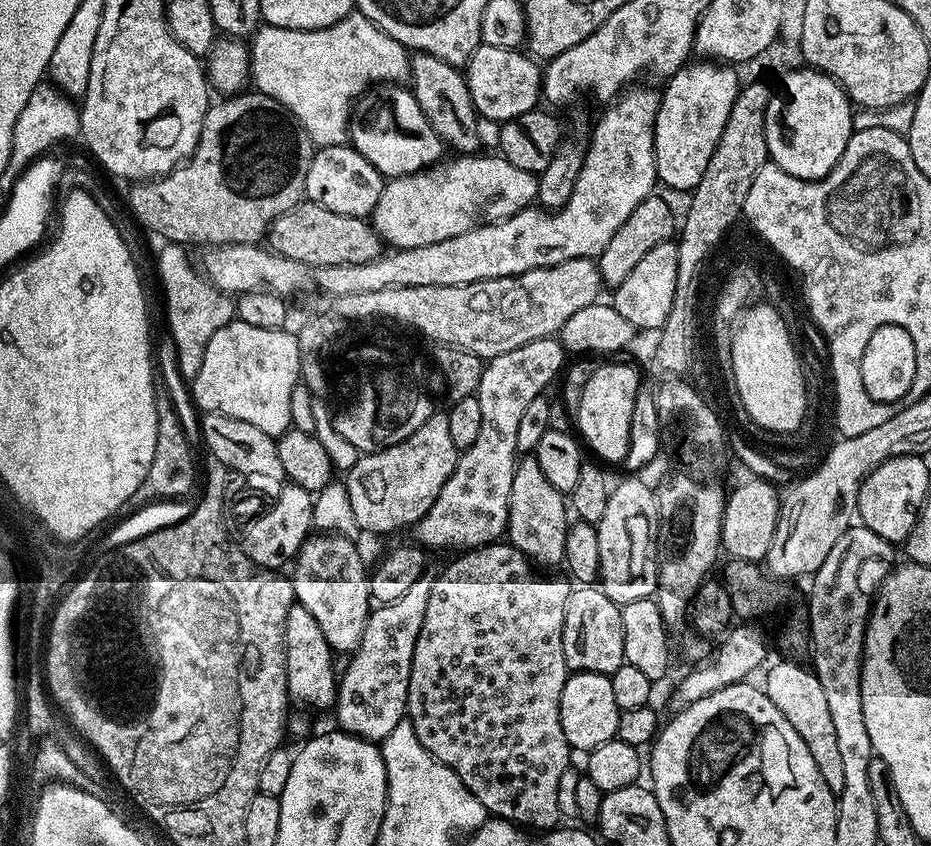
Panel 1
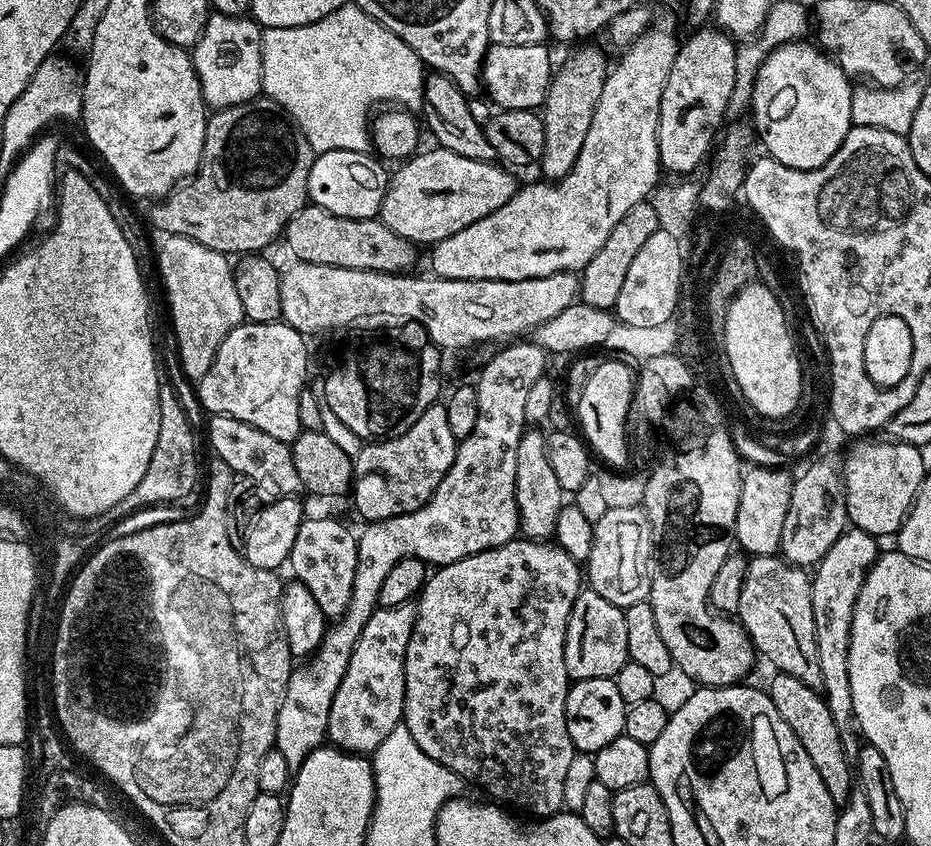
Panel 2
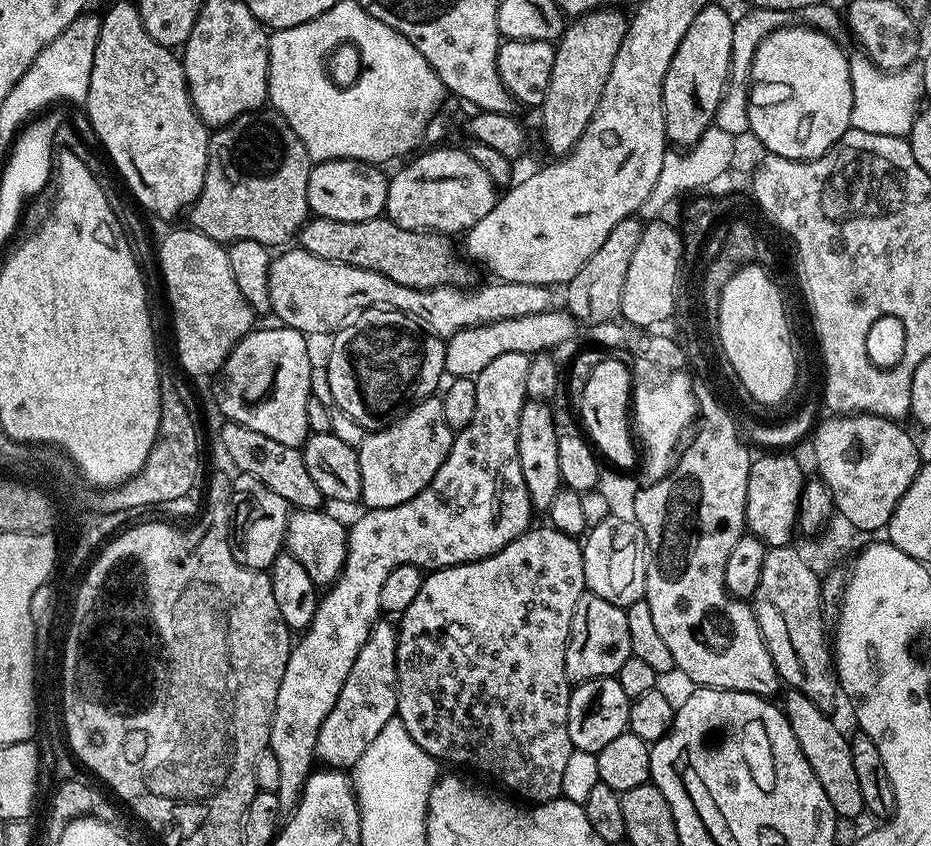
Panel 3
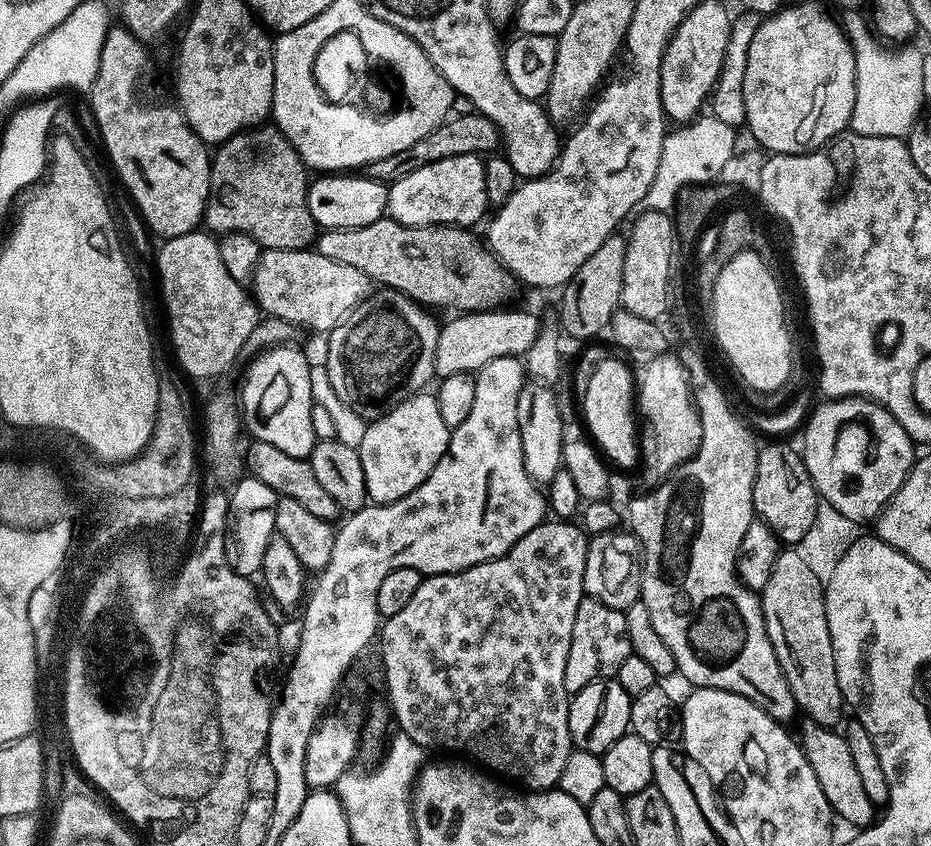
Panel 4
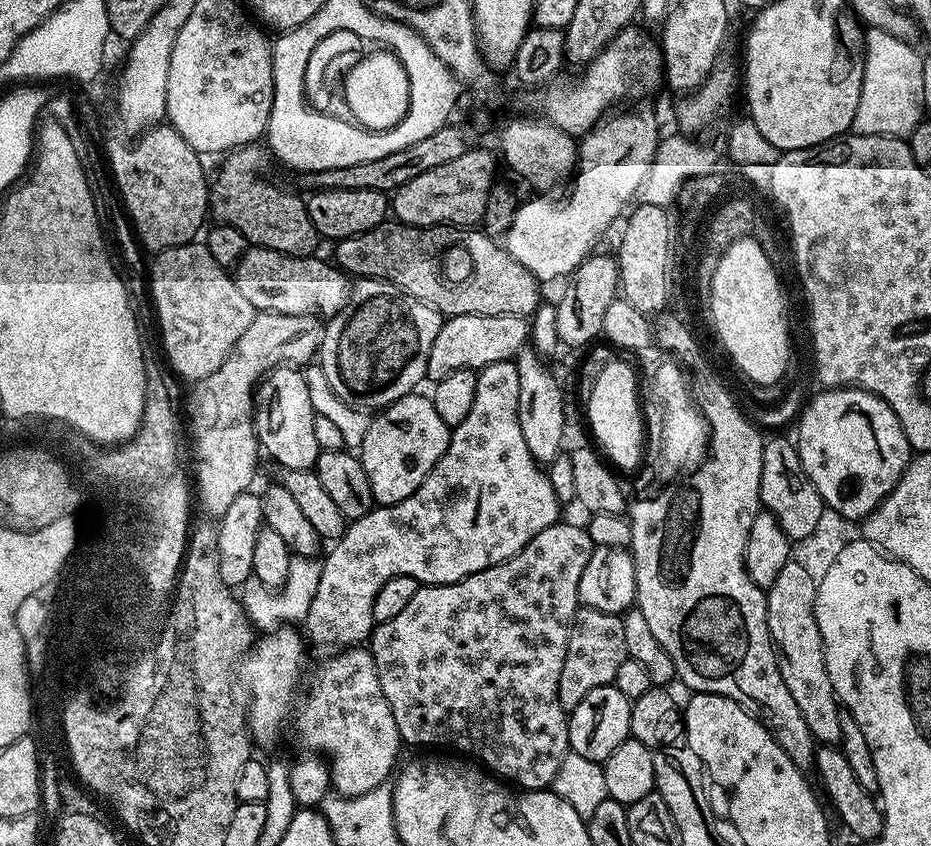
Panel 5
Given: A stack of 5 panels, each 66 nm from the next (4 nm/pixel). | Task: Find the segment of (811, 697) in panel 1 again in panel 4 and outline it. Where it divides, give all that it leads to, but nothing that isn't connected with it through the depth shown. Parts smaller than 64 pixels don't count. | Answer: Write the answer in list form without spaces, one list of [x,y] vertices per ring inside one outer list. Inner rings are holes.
[[[811,722],[805,723],[804,740],[802,739],[802,747],[804,750],[804,757],[806,762],[810,762],[810,770],[814,770],[814,778],[818,778],[818,786],[822,786],[822,794],[826,798],[829,809],[833,813],[836,812],[848,824],[853,824],[853,829],[863,830],[873,823],[874,805],[870,802],[870,798],[862,790],[858,772],[852,762],[852,755],[848,746],[848,740],[845,737],[839,736],[839,731],[831,728],[824,728],[820,724],[813,724]]]

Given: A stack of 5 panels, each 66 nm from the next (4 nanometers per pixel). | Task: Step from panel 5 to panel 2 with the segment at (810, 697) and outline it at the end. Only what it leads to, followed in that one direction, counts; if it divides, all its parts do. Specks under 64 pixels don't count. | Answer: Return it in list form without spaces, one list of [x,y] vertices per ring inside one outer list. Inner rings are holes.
[[[779,555],[751,557],[735,615],[747,630],[753,649],[757,653],[765,652],[776,672],[790,674],[811,688],[823,689],[822,665],[818,662],[814,630],[812,577],[801,565],[790,564]]]

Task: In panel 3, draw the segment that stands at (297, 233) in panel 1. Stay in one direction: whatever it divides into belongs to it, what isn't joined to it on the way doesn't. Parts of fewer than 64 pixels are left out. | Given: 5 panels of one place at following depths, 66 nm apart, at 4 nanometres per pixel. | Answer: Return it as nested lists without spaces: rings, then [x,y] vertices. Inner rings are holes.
[[[312,216],[298,233],[299,247],[314,258],[342,262],[362,270],[386,274],[386,278],[411,288],[466,288],[477,283],[477,269],[456,257],[456,248],[447,235],[439,232],[415,232],[398,226],[387,218],[366,222],[334,222],[334,218]],[[464,263],[464,264],[463,264]],[[472,268],[473,269],[472,269]]]

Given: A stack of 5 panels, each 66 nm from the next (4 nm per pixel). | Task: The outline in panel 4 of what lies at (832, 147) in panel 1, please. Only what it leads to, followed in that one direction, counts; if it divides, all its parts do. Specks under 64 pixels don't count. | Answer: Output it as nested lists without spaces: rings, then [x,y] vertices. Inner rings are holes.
[[[793,3],[790,8],[769,15],[758,26],[750,43],[744,86],[746,128],[752,131],[753,138],[757,140],[755,143],[772,154],[798,154],[823,149],[851,125],[855,89],[852,43],[845,36],[843,27],[808,4]]]

